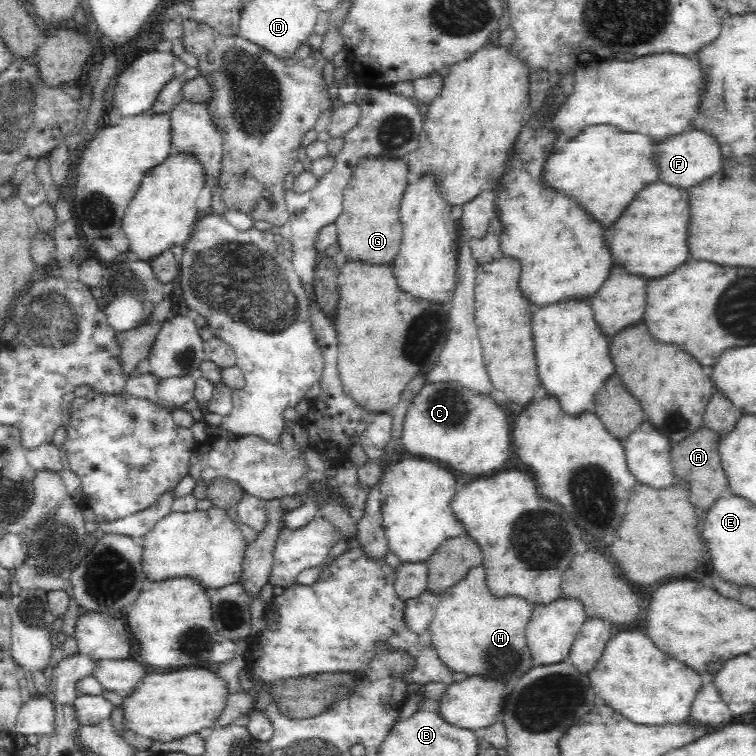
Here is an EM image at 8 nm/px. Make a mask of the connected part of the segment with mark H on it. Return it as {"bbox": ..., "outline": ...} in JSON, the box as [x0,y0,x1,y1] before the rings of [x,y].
{"bbox":[429,567,533,686],"outline":[[[483,567],[472,568],[464,580],[439,598],[437,612],[429,626],[431,646],[450,672],[502,682],[505,686],[508,677],[521,677],[532,670],[533,656],[526,636],[532,607],[514,596],[504,600],[494,598],[486,584]]]}

